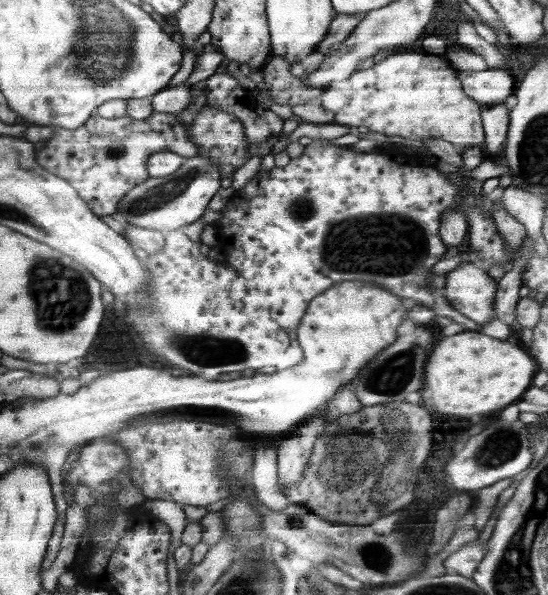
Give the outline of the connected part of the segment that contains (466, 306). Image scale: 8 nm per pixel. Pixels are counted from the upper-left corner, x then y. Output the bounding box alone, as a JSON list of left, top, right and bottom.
[444,262,498,325]

